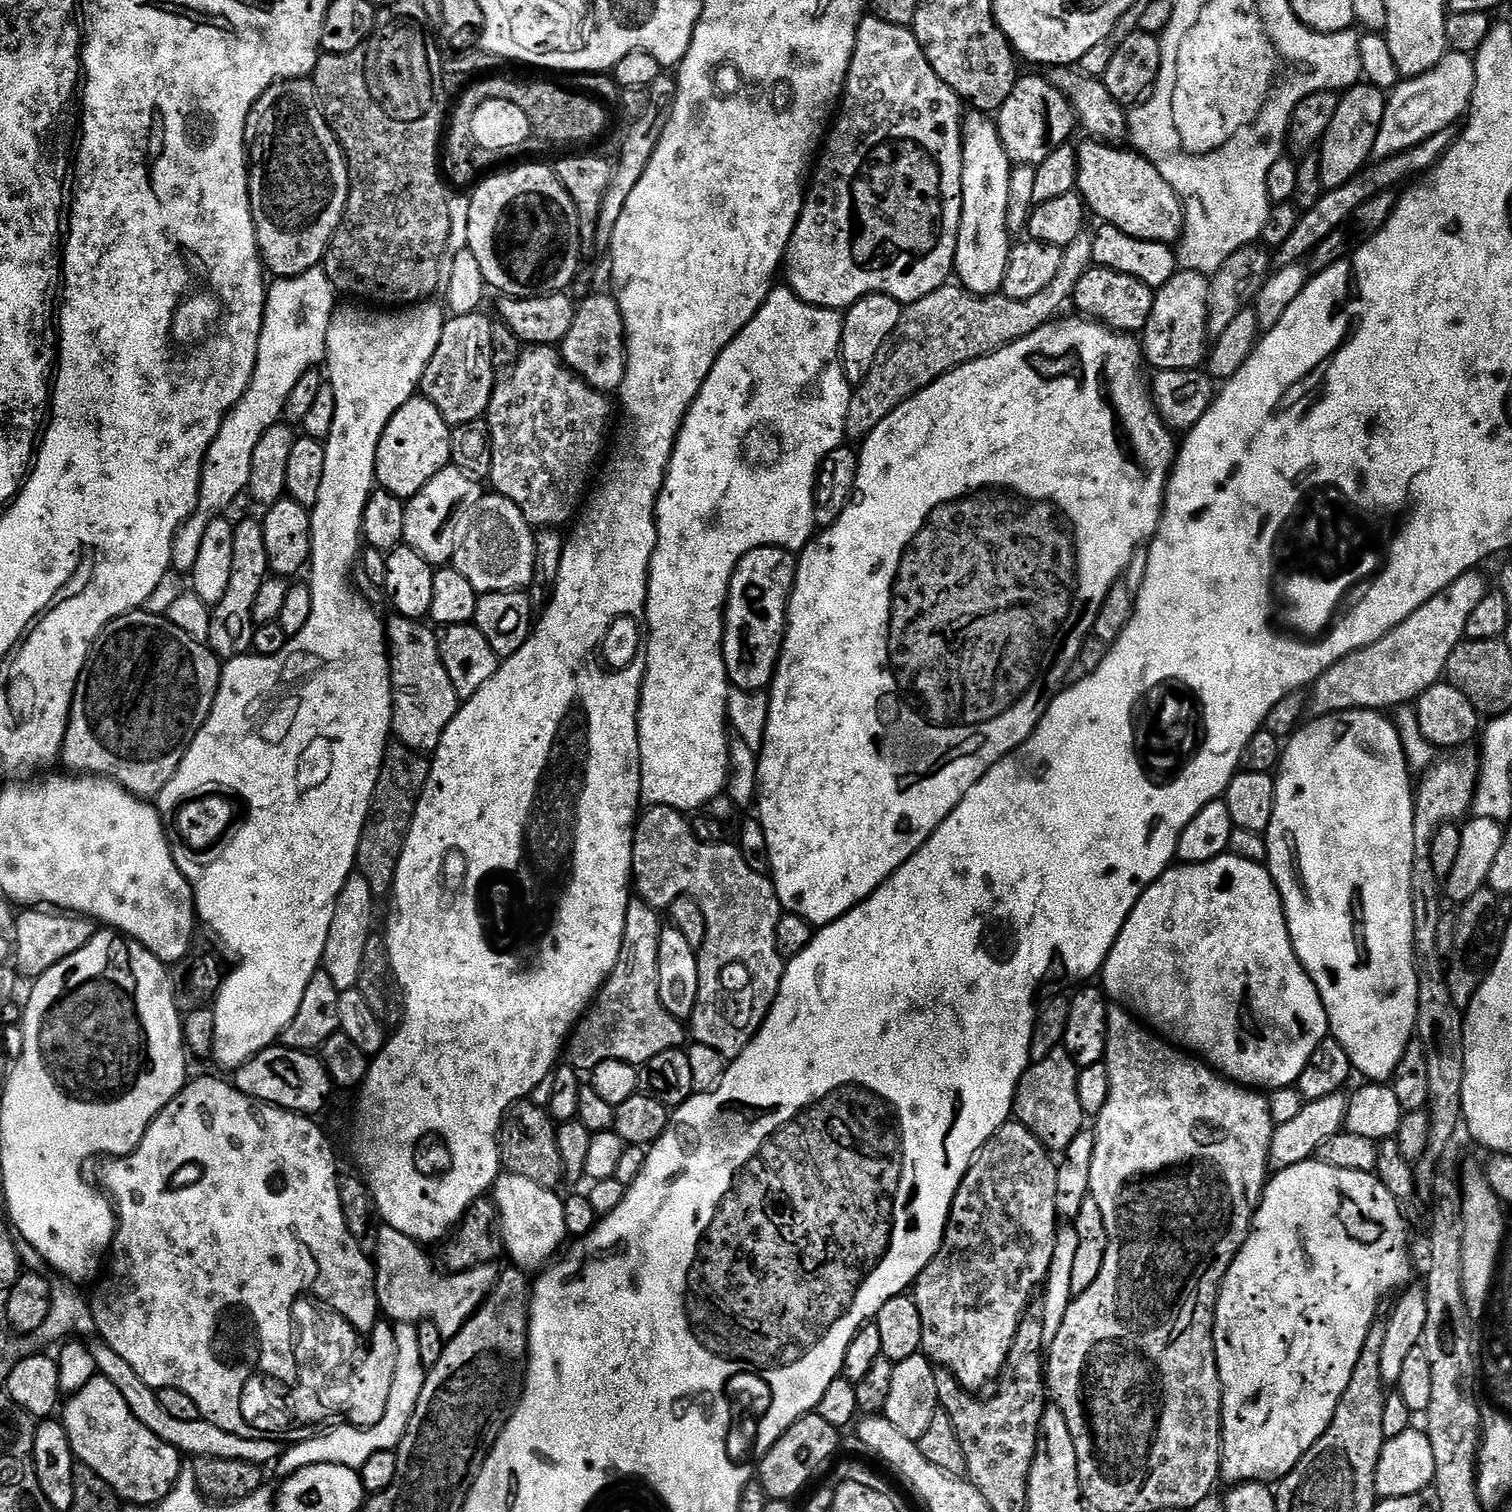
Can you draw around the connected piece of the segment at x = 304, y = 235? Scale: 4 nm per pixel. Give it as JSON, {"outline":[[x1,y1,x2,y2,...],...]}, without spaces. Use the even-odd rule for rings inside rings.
{"outline":[[311,79,281,80,266,90,250,110,244,142,249,162,248,193,260,259,276,278,306,274,306,270,323,261,328,243,344,220,344,207,348,204,348,164,332,127,326,122]]}

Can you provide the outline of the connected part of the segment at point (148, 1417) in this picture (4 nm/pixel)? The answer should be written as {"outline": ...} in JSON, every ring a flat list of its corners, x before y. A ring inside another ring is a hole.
{"outline":[[96,1342,96,1345,91,1345,90,1351,96,1363,97,1373,110,1382,114,1382,114,1386,118,1386,118,1390,122,1390,122,1398,126,1398,126,1406,130,1406,130,1414,134,1414,134,1418,138,1418,138,1422,142,1422,142,1426,146,1426,146,1430,150,1430,150,1434,162,1438,162,1442,174,1446,185,1457,234,1458,261,1466,275,1465,279,1461,282,1448,277,1441,271,1438,261,1438,256,1434,247,1436,230,1434,226,1430,214,1426,214,1422,203,1418,194,1422,182,1422,171,1414,166,1414,166,1410,162,1410,162,1406,158,1406,157,1389,142,1382,142,1378,138,1378,138,1374,134,1374,133,1368,122,1358,118,1358,118,1354,114,1354,114,1350,110,1350,108,1344]]}

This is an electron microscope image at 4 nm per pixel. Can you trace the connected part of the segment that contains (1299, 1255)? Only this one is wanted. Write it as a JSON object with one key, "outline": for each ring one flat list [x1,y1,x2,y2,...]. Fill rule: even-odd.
{"outline":[[1315,1158,1290,1166,1275,1173,1265,1183,1264,1195,1252,1219,1252,1228,1239,1254,1234,1258,1230,1270,1220,1284,1220,1297,1216,1299,1216,1321,1212,1327,1212,1337,1216,1347,1216,1364,1220,1367,1220,1385,1222,1386,1222,1450,1220,1451,1220,1475,1229,1485,1258,1480,1276,1482,1290,1474,1294,1466,1326,1434,1334,1418,1334,1410,1350,1386,1350,1374,1358,1366,1362,1346,1368,1337,1368,1331,1377,1323,1376,1311,1380,1308,1384,1296,1392,1291,1403,1290,1413,1283,1412,1260,1408,1257,1408,1228,1400,1204,1386,1190,1384,1183,1375,1174,1358,1170,1338,1170,1338,1166,1326,1166]]}

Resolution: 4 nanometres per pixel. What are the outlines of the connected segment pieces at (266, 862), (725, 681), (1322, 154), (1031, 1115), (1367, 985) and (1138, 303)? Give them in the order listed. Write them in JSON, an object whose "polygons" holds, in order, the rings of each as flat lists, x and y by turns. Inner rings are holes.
{"polygons":[[[421,302,419,304,413,304,405,307,403,310,372,310,376,312,367,312,364,306,356,306,360,308,343,308,343,306,337,307,332,313,330,318,330,326,328,327,328,333,326,334,326,346,328,347,328,355,326,357,326,380,327,383,332,385,334,390,334,426,330,426,330,434,328,439,323,441,324,449,326,450,326,470,322,470,322,486,318,489,318,502,311,508,312,514,312,554,310,557,310,571,306,576,306,583,310,590,310,619,307,620,306,626,302,626,302,630,297,636,291,637,288,641,288,645,284,647,278,654,273,656,253,656,251,654,247,656,235,656,230,661,227,661,220,669,220,685,216,691,216,697,214,698,214,706,210,710,210,714,206,718,206,722,202,726,202,730,198,730,198,734,194,738,194,742,190,742,190,746,186,750,186,754,182,758,182,762,178,766,178,770,174,770,174,778,170,778,170,782,166,782,166,786,161,790,159,796,155,797,154,804,157,809,162,806,170,806,176,804,178,800,184,800,184,796,192,796,192,792,209,792,210,786,222,786,224,788,236,788,236,793,239,791,244,796,248,796,248,804,250,805,250,827,244,832,240,832,240,836,236,836,236,844,232,844,232,848,228,848,228,852,224,852,224,860,220,860,220,864,206,865,199,875,195,877,195,880,200,884,200,897,194,900,194,908,197,917,202,918,208,924,216,923,216,928,220,931,220,940,228,948,233,948,236,952,244,952,240,956,240,965,233,970,232,973,223,977,220,985,219,992,216,993,214,1001,214,1046,212,1047,211,1059,217,1060,224,1068,229,1070,235,1070,240,1068,250,1058,254,1058,262,1050,273,1047,279,1041,280,1035,286,1030,286,1026,290,1026,290,1022,294,1018,294,1014,298,1014,298,1005,302,1003,302,994,306,994,306,986,310,982,310,978,314,978,314,974,321,971,322,961,324,958,324,951,326,950,326,934,330,934,330,922,334,919,334,906,338,902,338,894,342,894,342,886,346,886,348,877,353,875,356,866,356,855,358,854,358,842,362,838,362,830,364,829,364,823,368,820,368,811,372,805,372,795,376,789,376,783,378,782,378,774,380,773,380,767,384,764,384,753,388,751,390,747,390,737,392,736,392,663,388,655,388,643,386,641,386,624,382,619,379,620,376,617,376,612,351,588,352,584,352,563,357,563,358,557,362,552,362,514,366,510,366,502,372,496,374,489,377,487,376,483,376,455,378,454,378,442,382,438,382,434,386,430,386,426,390,422,390,418,394,418,394,414,400,409,408,400,411,400,413,396,417,395,420,379,422,374,426,370,426,366,430,362,430,358,434,358,434,350,438,350,438,342,442,342,442,334,444,333,444,322,446,319,446,312,443,307,440,308,433,302]],[[780,286,773,287,766,298,766,302,758,310,758,314,754,314,754,318,750,318,748,325,746,325,743,330,717,354,716,361,710,370,710,374,706,378,706,382,702,382,702,390,698,390,698,394,694,398,694,402,686,414,686,418,682,422,680,433,676,439,676,449,672,451,672,457,668,463,668,473,664,478,664,485,656,499,656,553,652,555,652,561,648,567,648,601,644,607,644,619,646,621,646,651,644,653,644,685,640,687,638,742,640,743,640,799,645,805,651,806,657,804,658,806,666,806,667,808,677,808,679,812,685,814,692,814,697,810,703,809,704,805,710,802,710,798,719,796,725,791,729,777,728,745,730,739,730,725,727,710,730,681,728,678,728,671,726,670,726,662,724,661,724,605,728,603,728,587,730,586,732,575,738,566,738,562,750,550,754,550,755,548,786,548,789,552,796,554,808,545,809,540,811,540,814,535,814,529,817,527,816,477,819,473,821,462,824,461,835,448,841,447,841,445,845,443,846,437,844,435,844,427,846,426,846,414,848,413,848,407,852,401,852,393,854,391,853,385,848,383,848,379,844,373,844,364,840,360,840,343,842,342,843,325,843,315,841,315,837,309,819,308,813,304,802,302,802,298,798,298,794,295,792,289,787,286,781,286,781,288]],[[1359,82,1340,97,1340,105,1334,113,1334,122,1330,122,1330,130,1326,130,1324,139,1320,141,1318,155,1322,186,1325,190,1346,186,1354,177,1364,171,1373,159,1374,142,1378,138,1378,130,1382,126,1386,96,1379,88,1367,82]],[[1063,1047,1056,1048,1046,1058,1029,1063,1016,1087,1012,1103,1015,1119,1026,1126,1053,1154,1063,1154,1066,1146,1086,1127,1082,1102,1078,1099,1080,1068]],[[1357,710,1355,712,1338,712,1331,717,1332,736,1287,737,1279,759,1278,771,1275,773,1276,797,1274,814,1266,833,1268,841,1268,858,1266,867,1276,884,1278,894,1284,903,1286,922,1290,930,1292,945,1296,957,1310,974,1314,986,1324,1003,1328,1015,1328,1031,1331,1039,1336,1040,1346,1050,1353,1069,1364,1075,1368,1082,1388,1082,1396,1073,1406,1046,1414,1038,1416,1015,1418,1014,1418,978,1414,963,1414,902,1412,901,1412,875,1414,874,1414,818,1416,802,1414,799,1413,773,1408,766,1408,759,1400,741,1395,723,1387,715,1376,710]],[[1089,268,1082,278,1078,278,1078,286,1072,291,1071,303,1081,317,1095,320,1097,324,1111,328,1121,334,1143,333,1146,322,1150,318,1150,310,1154,310,1155,291,1146,282,1138,282,1138,278,1130,278,1130,274,1118,274,1109,268]]]}

